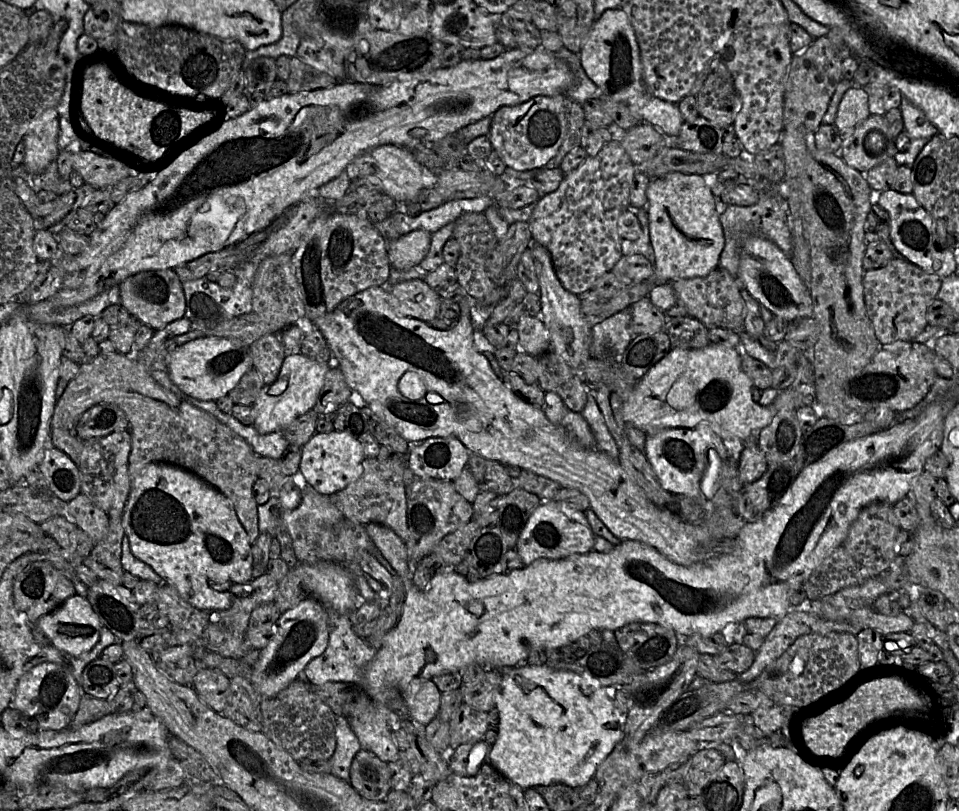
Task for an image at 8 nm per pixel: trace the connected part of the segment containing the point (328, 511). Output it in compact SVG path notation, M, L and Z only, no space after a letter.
M301 472L292 476L292 481L302 492L302 501L299 506L292 510L284 510L280 519L284 522L292 539L292 544L296 558L299 563L314 563L317 561L314 554L314 544L318 533L326 526L334 525L339 522L343 516L333 498L330 495L322 495L312 488L305 480Z

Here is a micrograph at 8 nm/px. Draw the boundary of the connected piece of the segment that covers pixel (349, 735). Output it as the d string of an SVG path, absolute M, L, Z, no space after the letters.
M336 716L335 736L336 748L330 759L330 772L334 776L350 782L352 761L362 747L349 725L347 717Z

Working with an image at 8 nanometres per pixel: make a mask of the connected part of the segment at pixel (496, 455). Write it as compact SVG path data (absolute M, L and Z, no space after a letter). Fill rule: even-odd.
M371 287L345 299L335 310L313 324L330 347L334 361L331 366L338 367L352 392L359 393L374 413L384 418L409 443L420 443L429 438L456 437L471 454L530 470L557 482L561 488L579 490L589 499L589 509L622 540L648 545L680 565L703 560L704 547L719 540L710 538L706 530L691 525L674 511L653 503L616 459L594 447L582 447L564 427L551 423L542 408L516 396L495 375L486 357L474 345L469 311L473 305L481 304L466 295L459 305L459 322L447 330L439 330L403 314L398 300L388 287Z

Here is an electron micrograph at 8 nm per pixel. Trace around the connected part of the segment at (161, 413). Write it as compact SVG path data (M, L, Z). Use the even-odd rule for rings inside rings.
M116 352L99 354L94 359L80 365L77 375L68 383L63 395L56 403L51 421L51 428L62 428L74 431L82 414L92 406L100 403L117 405L129 422L131 434L131 451L129 455L128 474L132 483L150 463L166 463L178 466L194 473L203 481L224 494L232 503L237 518L247 533L251 546L259 537L257 504L252 487L258 475L258 456L250 445L227 425L214 416L175 396L163 388L152 377L149 368L136 358Z

